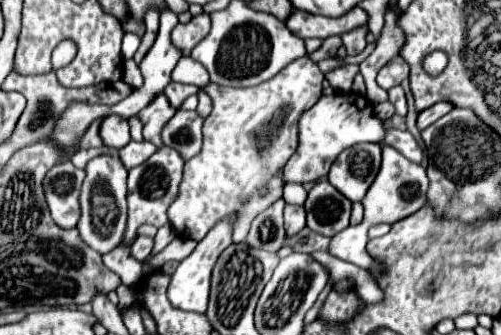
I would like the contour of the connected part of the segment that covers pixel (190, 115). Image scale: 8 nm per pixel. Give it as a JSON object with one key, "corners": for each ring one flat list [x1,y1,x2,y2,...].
{"corners":[[179,109,177,115,163,127,163,141,167,147,179,151,183,161,189,161,201,151,203,145,203,119,195,111]]}

